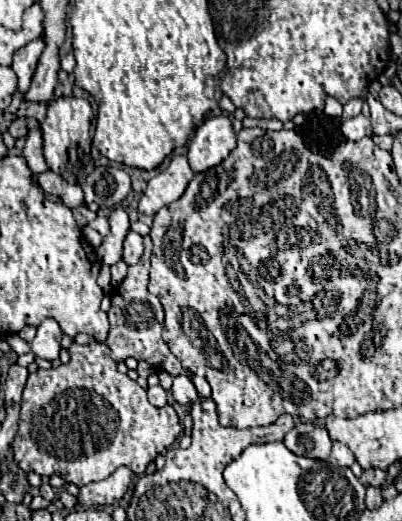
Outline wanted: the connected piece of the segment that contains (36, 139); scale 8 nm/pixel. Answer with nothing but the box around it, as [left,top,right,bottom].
[24,130,48,174]

